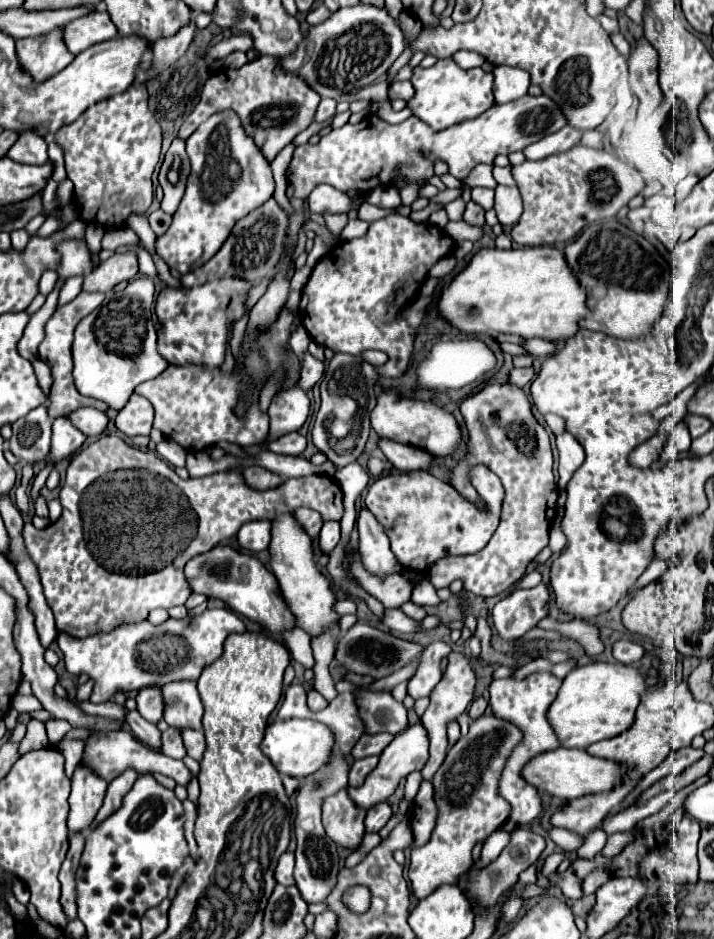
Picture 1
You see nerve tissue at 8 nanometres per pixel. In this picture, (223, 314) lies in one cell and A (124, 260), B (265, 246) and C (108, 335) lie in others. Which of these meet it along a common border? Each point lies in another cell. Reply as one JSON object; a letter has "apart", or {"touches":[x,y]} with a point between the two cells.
{"A":"apart","B":{"touches":[219,276]},"C":{"touches":[159,350]}}

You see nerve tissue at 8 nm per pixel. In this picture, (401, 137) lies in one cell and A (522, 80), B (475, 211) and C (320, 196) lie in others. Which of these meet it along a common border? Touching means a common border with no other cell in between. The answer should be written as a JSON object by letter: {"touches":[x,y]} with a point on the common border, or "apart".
{"A":{"touches":[510,100]},"B":"apart","C":{"touches":[328,185]}}

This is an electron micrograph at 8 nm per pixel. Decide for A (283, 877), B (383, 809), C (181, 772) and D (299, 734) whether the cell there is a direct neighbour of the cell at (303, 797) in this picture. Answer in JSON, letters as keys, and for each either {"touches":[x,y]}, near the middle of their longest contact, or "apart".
{"A":{"touches":[293,869]},"B":"apart","C":"apart","D":{"touches":[321,767]}}

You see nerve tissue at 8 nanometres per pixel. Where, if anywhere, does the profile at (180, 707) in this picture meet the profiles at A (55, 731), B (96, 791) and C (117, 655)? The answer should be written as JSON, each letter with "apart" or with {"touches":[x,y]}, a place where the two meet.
{"A":"apart","B":"apart","C":{"touches":[178,681]}}

